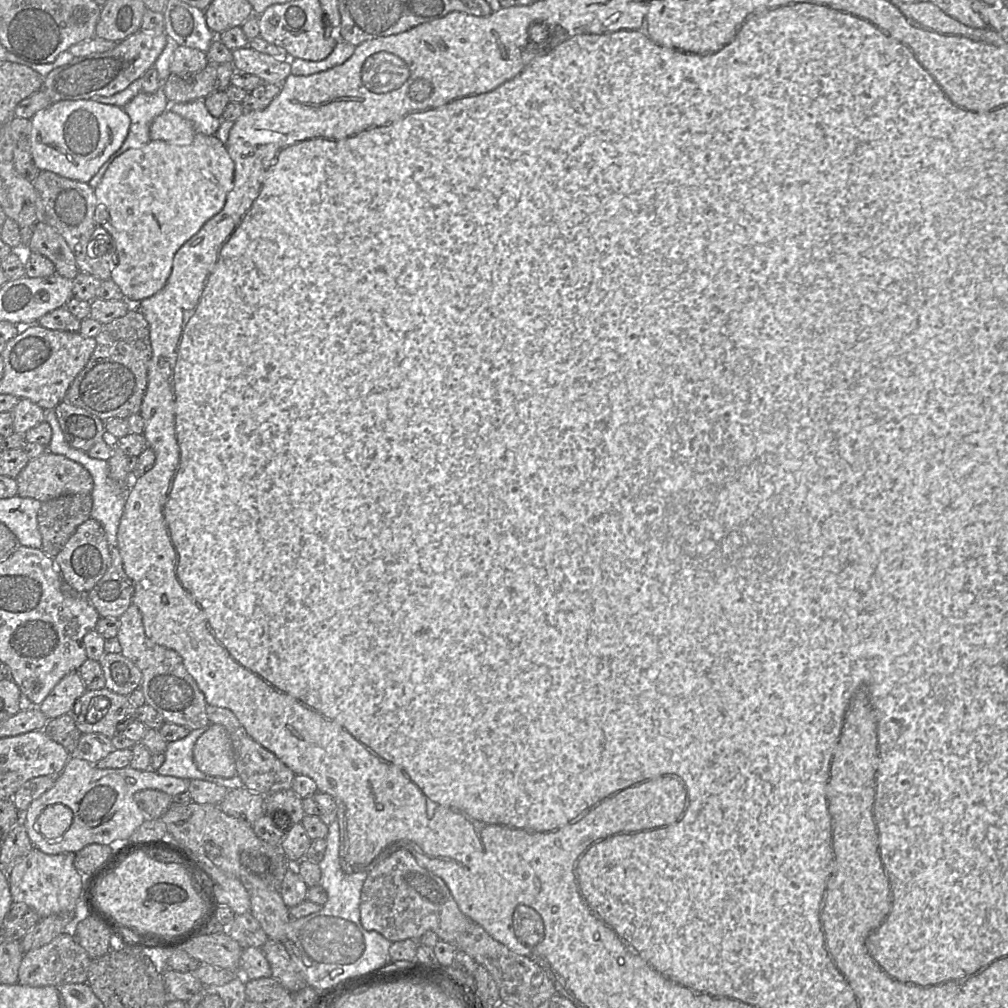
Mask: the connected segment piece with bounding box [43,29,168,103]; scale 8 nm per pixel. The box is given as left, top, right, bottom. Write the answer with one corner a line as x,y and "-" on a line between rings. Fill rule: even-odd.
138,30
105,52
74,57
69,63
52,70
44,79
43,89
51,103
61,100
89,100
94,96
111,96
138,80
154,67
167,43
165,33

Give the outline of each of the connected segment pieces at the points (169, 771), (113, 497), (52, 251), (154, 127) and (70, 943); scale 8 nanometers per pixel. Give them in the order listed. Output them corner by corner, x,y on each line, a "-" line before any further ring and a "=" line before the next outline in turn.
208,727
191,730
186,737
168,742
164,752
165,760
156,772
162,776
172,776
185,780
205,780
226,787
228,790
243,788
244,784
237,775
232,778
209,776
196,767
193,759
193,748
197,739
=
54,409
45,410
45,421
52,428
52,438
48,444
48,450
54,454
61,454
67,458
84,466
91,474
94,482
94,487
91,492
93,500
93,506
90,514
90,518
97,520
106,532
108,543
111,547
117,547
117,532
119,523
124,511
125,503
129,494
130,483
118,483
114,481
109,475
109,467
107,460
97,459
90,457
86,451
82,451
72,447
65,439
63,432
60,428
60,424
56,417
=
38,222
27,246
21,246
22,253
35,252
47,257
60,276
74,279
80,272
74,253
64,237
52,226
=
171,110
159,114
149,129
151,140
166,141
174,145
189,145
195,134
192,123
=
66,931
58,935
48,944
24,953
18,971
18,983
31,987
87,983
88,970
92,960
74,935

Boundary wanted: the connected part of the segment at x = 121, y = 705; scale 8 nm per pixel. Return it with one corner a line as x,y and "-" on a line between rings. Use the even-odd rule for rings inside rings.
103,688
100,690
86,690
85,693
75,701
71,711
67,714
74,719
76,727
82,734
101,733
112,738
119,734
122,729
122,724
125,725
129,720
136,719
135,713
137,707
138,706
133,704
127,696

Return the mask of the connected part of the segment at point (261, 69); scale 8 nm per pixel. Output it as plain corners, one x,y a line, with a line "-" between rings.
248,46
232,50
232,56
235,70
256,75
262,83
282,84
291,74
290,59
279,60

